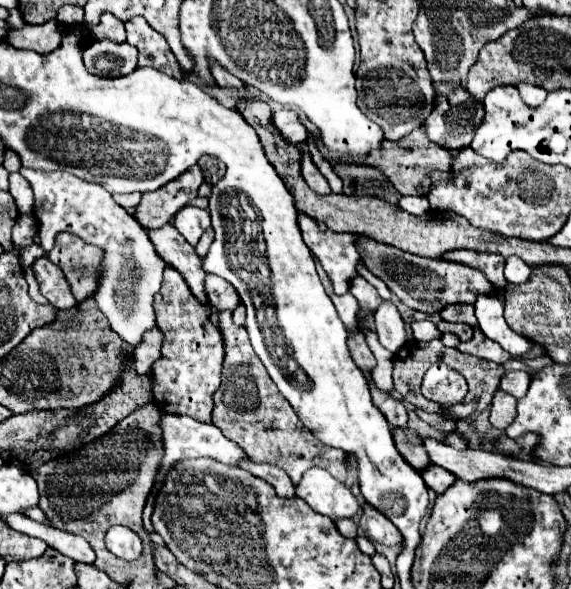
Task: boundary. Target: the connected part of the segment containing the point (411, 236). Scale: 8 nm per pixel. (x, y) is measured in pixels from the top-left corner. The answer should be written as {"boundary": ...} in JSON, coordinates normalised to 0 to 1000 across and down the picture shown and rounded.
{"boundary":[[[438,168],[438,171],[424,171],[417,175],[417,188],[424,192],[424,199],[448,219],[462,256],[476,277],[476,284],[483,287],[483,294],[490,294],[490,304],[497,307],[497,314],[504,317],[504,324],[515,331],[518,338],[518,355],[539,368],[546,368],[557,379],[571,379],[574,389],[581,392],[606,392],[606,396],[637,396],[644,402],[651,402],[655,409],[697,419],[704,426],[715,430],[729,430],[729,433],[743,433],[743,436],[774,436],[785,426],[799,426],[799,423],[827,423],[827,426],[848,426],[848,430],[872,430],[879,436],[893,436],[904,433],[904,406],[900,416],[893,413],[897,402],[883,402],[883,399],[869,399],[858,392],[844,392],[827,385],[813,368],[795,365],[795,362],[746,362],[739,368],[718,365],[708,355],[701,355],[697,348],[683,348],[673,338],[662,334],[613,334],[613,331],[588,331],[588,328],[574,328],[574,331],[557,331],[546,321],[539,321],[539,314],[532,311],[529,297],[525,297],[525,253],[511,243],[501,243],[487,222],[476,212],[476,188],[466,175]]]}

